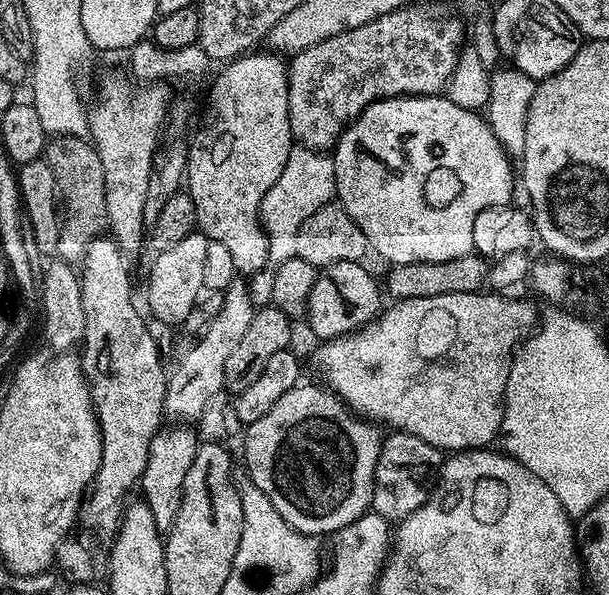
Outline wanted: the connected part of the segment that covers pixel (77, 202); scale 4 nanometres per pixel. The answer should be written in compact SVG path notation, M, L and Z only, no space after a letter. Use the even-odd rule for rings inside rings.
M54 136L47 141L46 163L56 176L58 197L64 213L60 221L60 240L57 257L71 264L81 263L88 252L88 244L107 229L106 193L104 192L104 164L100 164L98 147L85 137Z

